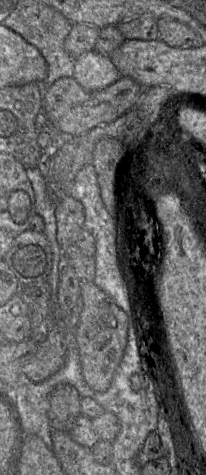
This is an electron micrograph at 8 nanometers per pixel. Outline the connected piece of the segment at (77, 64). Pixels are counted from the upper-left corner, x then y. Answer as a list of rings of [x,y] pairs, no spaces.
[[[92,50],[74,60],[73,78],[88,91],[104,89],[120,76],[109,55]]]

